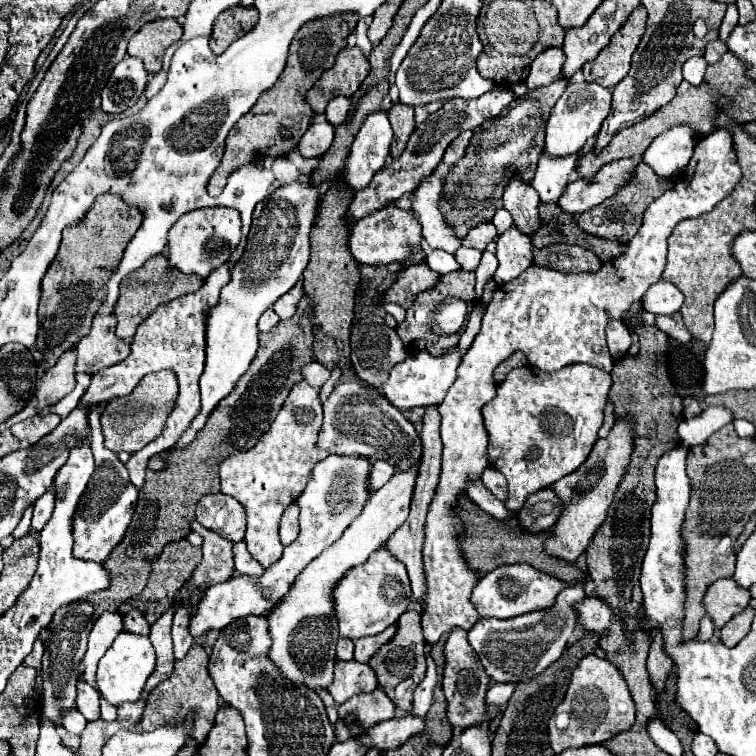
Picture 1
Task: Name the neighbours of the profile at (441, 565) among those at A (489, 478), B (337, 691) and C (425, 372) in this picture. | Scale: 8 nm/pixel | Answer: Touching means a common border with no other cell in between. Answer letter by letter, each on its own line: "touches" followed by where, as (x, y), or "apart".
A: touches (482, 472)
B: apart
C: touches (465, 355)

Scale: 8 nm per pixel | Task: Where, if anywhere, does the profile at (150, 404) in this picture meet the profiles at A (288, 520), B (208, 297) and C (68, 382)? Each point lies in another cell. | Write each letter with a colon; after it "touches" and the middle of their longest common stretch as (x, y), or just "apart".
A: apart
B: touches (168, 414)
C: apart

